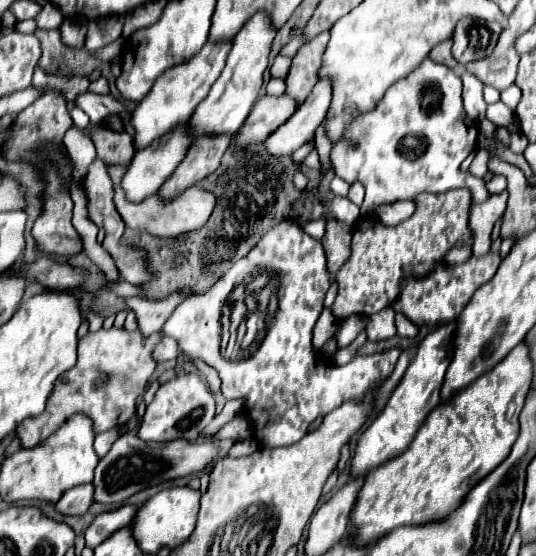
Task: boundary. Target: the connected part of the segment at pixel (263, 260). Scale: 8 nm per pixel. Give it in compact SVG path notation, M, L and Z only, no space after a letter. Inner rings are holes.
M285 220L279 226L271 228L259 242L257 246L251 250L251 254L245 256L245 264L249 268L257 268L257 270L271 270L277 274L279 278L279 304L277 304L277 312L273 322L267 328L267 334L263 338L263 342L257 346L257 350L253 350L251 354L245 356L243 348L233 348L231 352L225 350L223 346L223 324L221 324L221 316L223 316L223 308L229 296L229 288L227 284L233 282L233 272L231 272L231 280L229 274L225 274L227 278L219 278L213 284L213 290L207 290L205 294L199 296L191 296L189 300L185 300L179 308L175 308L175 312L169 316L169 320L163 326L165 336L171 336L177 340L179 350L189 356L189 358L199 358L203 362L207 362L209 366L213 366L219 376L221 376L221 388L223 388L223 396L227 400L237 400L243 398L247 402L247 416L253 422L255 428L255 436L261 442L263 448L275 448L275 446L291 446L295 444L307 430L309 424L317 418L317 416L325 416L331 410L339 408L343 402L347 400L363 400L367 394L371 394L381 382L385 382L397 364L397 358L401 354L401 348L389 348L385 352L377 352L371 356L355 356L349 364L345 366L335 366L333 362L329 364L327 360L323 360L321 356L317 356L315 348L313 348L313 328L319 320L319 314L323 310L323 300L325 300L325 288L331 286L329 280L329 270L327 270L327 258L325 258L325 250L321 246L319 240L307 236L301 226L297 222Z

